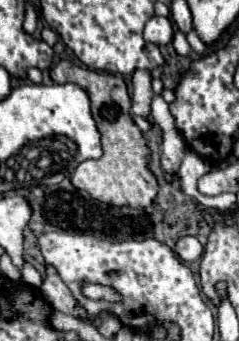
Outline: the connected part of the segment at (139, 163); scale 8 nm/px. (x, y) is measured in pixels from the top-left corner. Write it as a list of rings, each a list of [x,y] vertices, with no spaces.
[[[60,60],[52,70],[50,78],[56,84],[78,84],[90,98],[92,118],[96,120],[100,138],[102,138],[102,156],[98,160],[86,160],[78,164],[72,174],[72,184],[78,190],[86,190],[94,200],[112,204],[112,206],[130,206],[145,208],[150,206],[156,196],[156,178],[148,168],[148,146],[130,118],[130,96],[128,86],[120,76],[108,72],[94,72],[84,66],[70,66],[70,60]]]

